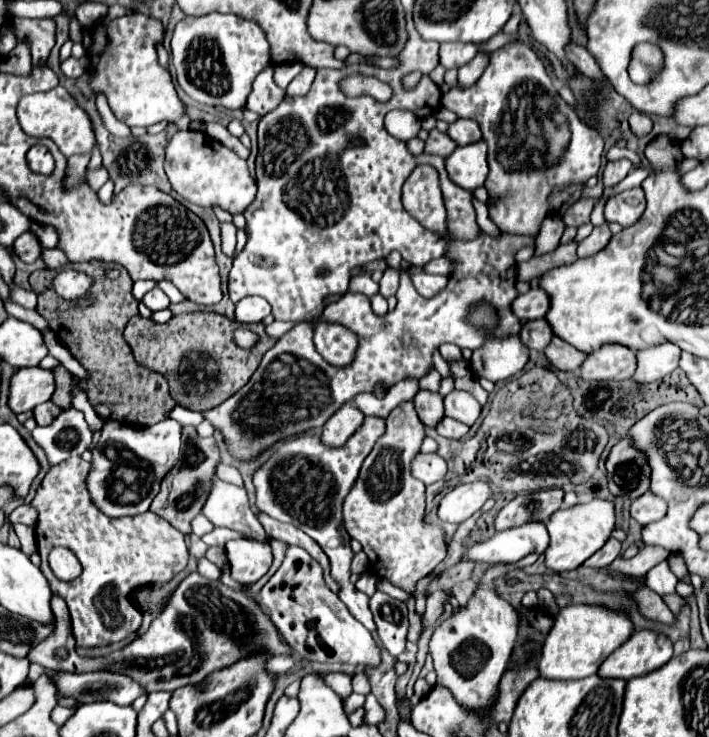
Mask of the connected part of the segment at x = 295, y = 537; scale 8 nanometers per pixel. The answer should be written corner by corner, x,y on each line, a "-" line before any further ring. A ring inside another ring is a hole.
259,513
257,519
259,519
259,523
263,525
263,529
267,531
269,537
307,549
307,553
311,553
311,557
315,557
315,559
323,565
327,587
331,587
335,593
339,591
339,585
333,581
333,577
331,577
331,573
329,573
329,559
327,559
327,555
323,553
323,549
319,549
319,545
317,545
315,541
311,541
311,537
307,537
307,533
303,533
303,531
297,529
295,525
289,525
289,523
281,523
281,521
277,521
277,519
271,519
271,517
265,515
265,513

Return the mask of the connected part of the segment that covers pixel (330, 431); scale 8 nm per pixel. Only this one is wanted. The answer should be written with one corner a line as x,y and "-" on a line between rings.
349,401
339,409
339,413
335,413
323,425
321,437
329,445
343,445
343,441
347,441
347,437
351,437
351,433
355,433
355,429
359,429
359,425
363,423
363,417
365,415

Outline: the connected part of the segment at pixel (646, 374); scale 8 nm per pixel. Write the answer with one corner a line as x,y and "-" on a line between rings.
661,343
657,347
637,351
637,369
631,379
639,385
663,379
679,367
679,357
681,349
671,343

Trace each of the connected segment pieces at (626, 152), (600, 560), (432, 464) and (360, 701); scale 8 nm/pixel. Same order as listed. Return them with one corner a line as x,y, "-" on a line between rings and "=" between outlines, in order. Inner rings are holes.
614,146
606,154
606,159
608,161
616,161
622,158
630,159
635,167
640,166
640,159
636,152
631,151
627,148
619,148
617,146
=
611,537
607,541
607,545
603,545
603,549
599,549
599,553
595,553
595,557
591,557
591,561
587,561
587,567
603,569
603,567
611,565
619,555
621,555
621,541
=
417,453
411,461
411,475
425,485
437,483
445,477
447,463
437,453
=
352,693
347,699
343,700
343,708
345,714
348,716
353,711
362,707
365,702
365,696
357,693

